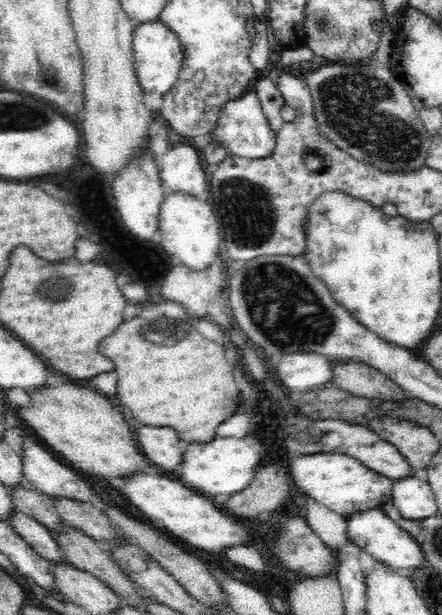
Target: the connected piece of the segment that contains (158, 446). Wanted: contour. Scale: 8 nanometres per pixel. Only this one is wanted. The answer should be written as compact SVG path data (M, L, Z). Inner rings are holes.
M140 425L136 429L135 441L152 466L170 472L182 465L182 450L186 442L179 439L174 429Z

